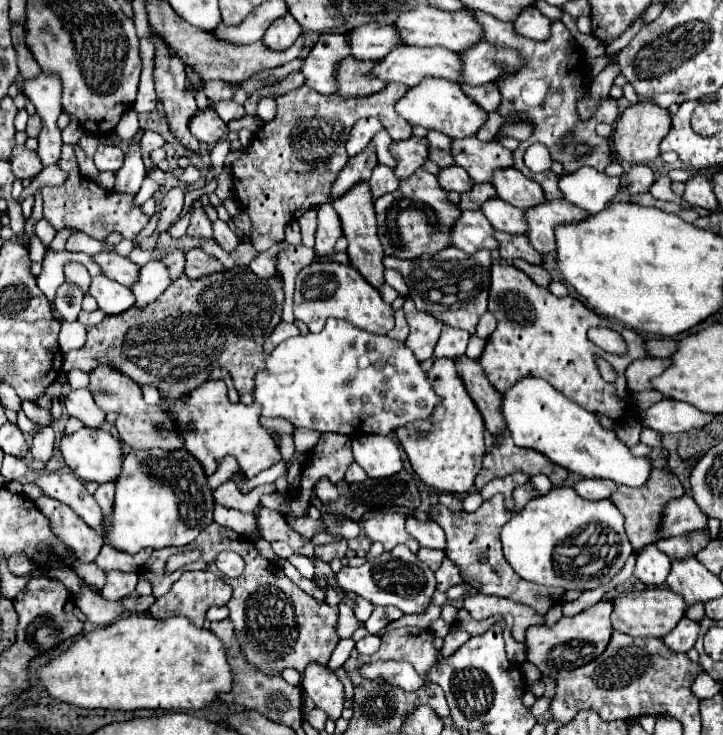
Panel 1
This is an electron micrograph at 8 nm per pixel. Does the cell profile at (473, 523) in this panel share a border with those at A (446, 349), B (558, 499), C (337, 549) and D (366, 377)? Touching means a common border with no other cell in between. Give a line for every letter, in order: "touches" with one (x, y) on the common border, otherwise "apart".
A: apart
B: touches (513, 568)
C: apart
D: apart

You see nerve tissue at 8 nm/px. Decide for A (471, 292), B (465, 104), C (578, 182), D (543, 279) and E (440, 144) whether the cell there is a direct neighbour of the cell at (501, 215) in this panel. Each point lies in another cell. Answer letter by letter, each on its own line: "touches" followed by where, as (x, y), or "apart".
A: apart
B: apart
C: apart
D: apart
E: apart

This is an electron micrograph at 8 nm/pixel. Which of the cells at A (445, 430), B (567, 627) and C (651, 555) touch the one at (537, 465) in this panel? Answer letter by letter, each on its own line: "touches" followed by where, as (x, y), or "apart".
A: touches (479, 471)
B: apart
C: apart

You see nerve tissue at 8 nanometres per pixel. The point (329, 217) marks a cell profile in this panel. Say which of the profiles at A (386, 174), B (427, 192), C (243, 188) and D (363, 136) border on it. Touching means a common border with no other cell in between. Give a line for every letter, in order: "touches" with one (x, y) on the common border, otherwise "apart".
A: apart
B: apart
C: touches (323, 203)
D: apart

